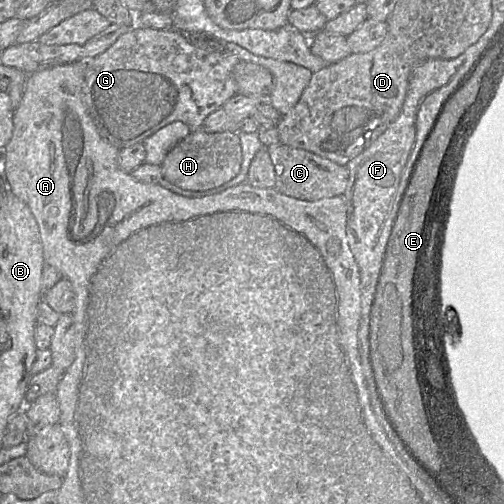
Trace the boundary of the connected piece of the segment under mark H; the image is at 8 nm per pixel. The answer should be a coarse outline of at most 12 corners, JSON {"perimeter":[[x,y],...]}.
{"perimeter":[[192,130],[166,155],[163,179],[190,191],[240,171],[239,131]]}

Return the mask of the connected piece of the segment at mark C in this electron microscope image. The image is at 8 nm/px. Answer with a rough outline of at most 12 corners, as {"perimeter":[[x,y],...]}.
{"perimeter":[[281,143],[275,188],[304,201],[344,194],[346,166]]}

